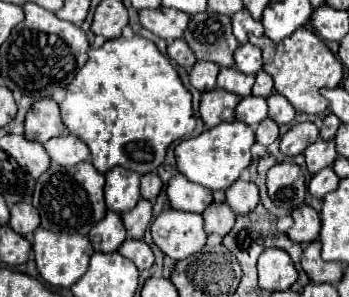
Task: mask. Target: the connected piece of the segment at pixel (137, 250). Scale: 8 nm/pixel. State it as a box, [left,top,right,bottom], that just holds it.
[118,238,154,270]

